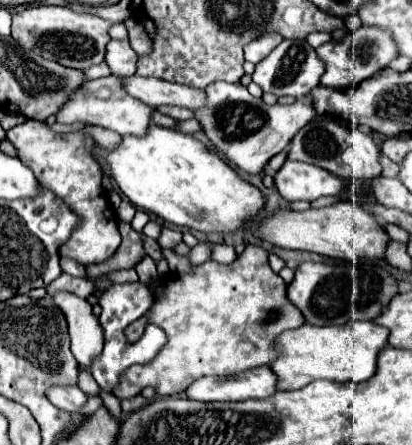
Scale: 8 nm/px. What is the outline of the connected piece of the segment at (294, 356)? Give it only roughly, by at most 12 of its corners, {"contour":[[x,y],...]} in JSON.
{"contour":[[304,323],[276,339],[278,389],[362,383],[388,329]]}

